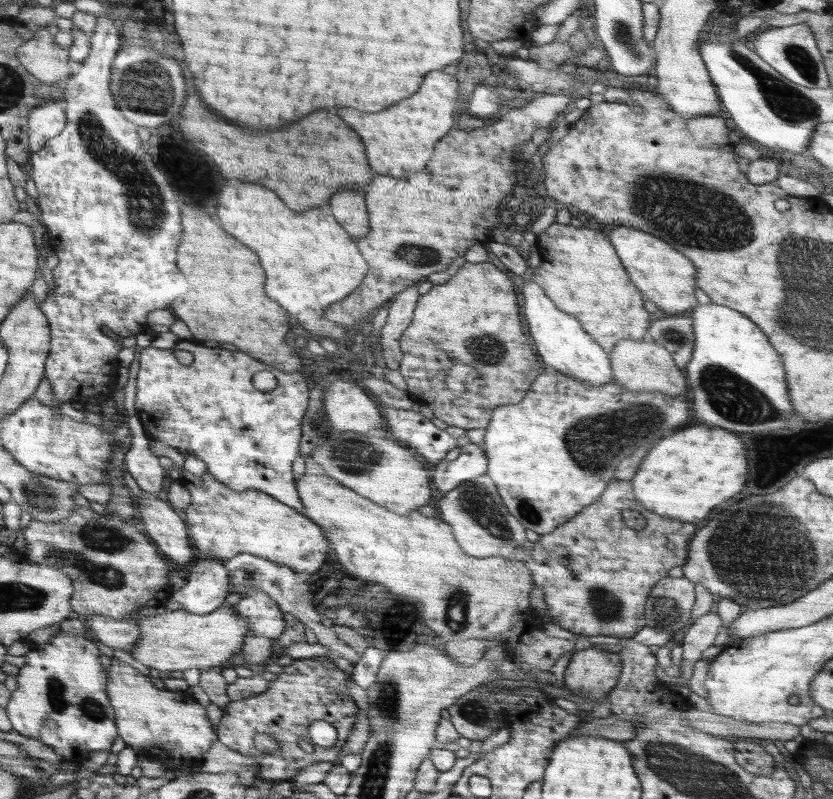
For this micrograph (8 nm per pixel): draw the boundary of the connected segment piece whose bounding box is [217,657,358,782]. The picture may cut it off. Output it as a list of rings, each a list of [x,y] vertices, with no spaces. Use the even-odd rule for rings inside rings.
[[[314,657],[314,658],[299,658],[294,659],[292,664],[286,665],[283,668],[283,672],[277,675],[277,678],[269,682],[269,687],[260,694],[246,698],[244,700],[230,701],[226,709],[223,710],[222,719],[218,728],[218,740],[224,744],[230,750],[234,752],[240,752],[244,756],[250,756],[254,758],[259,764],[254,769],[256,777],[272,782],[280,782],[284,780],[292,780],[298,776],[300,770],[304,770],[306,766],[317,762],[336,762],[342,746],[346,744],[350,732],[352,732],[352,726],[356,722],[356,704],[354,699],[348,696],[348,687],[346,682],[352,678],[351,674],[347,674],[346,671],[338,669],[333,663],[333,657]],[[318,720],[328,722],[331,726],[334,726],[337,731],[336,743],[329,748],[323,748],[322,746],[312,745],[312,751],[305,753],[300,749],[300,743],[306,742],[311,743],[309,738],[308,728]],[[266,733],[278,741],[280,748],[276,752],[260,752],[259,749],[254,748],[254,740],[256,735],[262,735]]]

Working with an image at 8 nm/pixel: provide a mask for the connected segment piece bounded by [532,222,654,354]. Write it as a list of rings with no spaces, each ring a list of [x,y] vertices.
[[[552,223],[537,237],[541,265],[532,280],[540,284],[556,308],[575,316],[582,328],[608,353],[621,340],[643,340],[654,317],[644,310],[638,288],[630,282],[620,258],[604,234],[588,228]]]

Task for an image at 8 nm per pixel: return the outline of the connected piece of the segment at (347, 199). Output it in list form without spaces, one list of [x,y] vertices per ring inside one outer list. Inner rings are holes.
[[[364,190],[340,192],[340,196],[332,200],[330,208],[332,212],[336,212],[336,220],[340,220],[340,224],[344,224],[343,228],[348,228],[348,232],[352,232],[356,240],[368,234],[371,225],[368,222],[370,214],[364,206]]]

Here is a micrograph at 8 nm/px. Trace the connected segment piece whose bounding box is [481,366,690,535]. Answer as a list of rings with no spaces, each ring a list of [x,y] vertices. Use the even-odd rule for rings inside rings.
[[[546,366],[544,374],[536,378],[528,394],[525,394],[518,404],[496,405],[485,428],[484,445],[481,446],[488,459],[487,474],[496,485],[510,515],[514,516],[525,530],[534,530],[539,535],[550,534],[556,526],[568,522],[602,496],[606,484],[614,479],[616,467],[621,460],[630,456],[636,448],[642,448],[682,428],[690,421],[688,418],[690,412],[686,395],[670,396],[663,392],[628,390],[620,386],[615,378],[602,386],[590,386],[587,382],[558,374]]]

